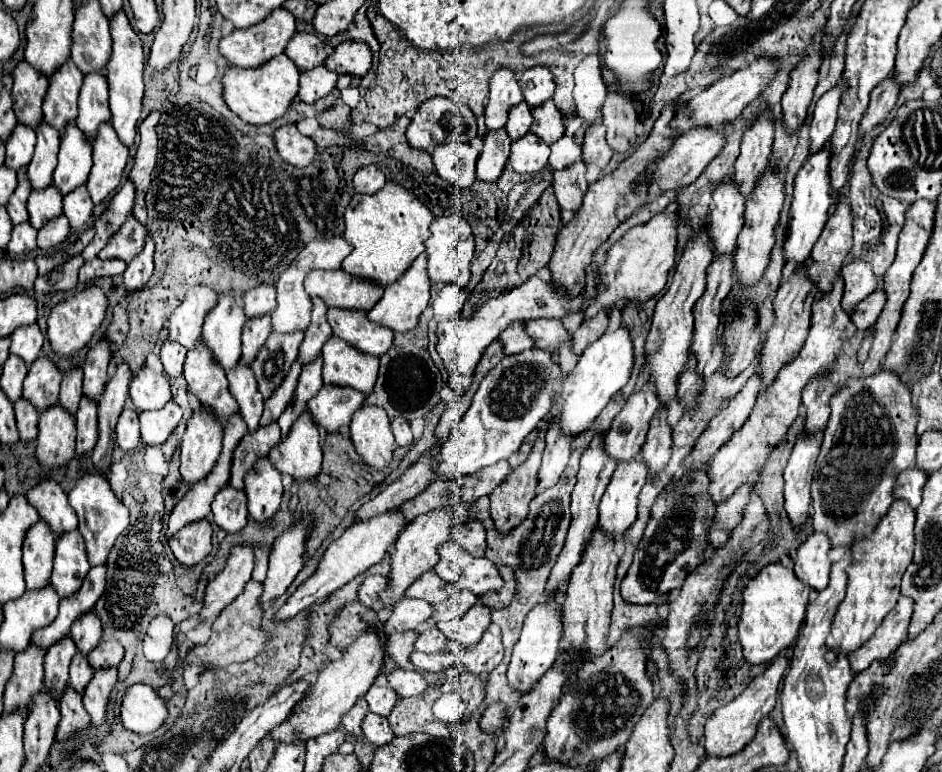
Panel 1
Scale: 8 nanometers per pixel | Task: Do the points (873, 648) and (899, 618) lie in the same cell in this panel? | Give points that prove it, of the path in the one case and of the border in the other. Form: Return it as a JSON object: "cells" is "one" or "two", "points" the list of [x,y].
{"cells":"one","points":[[890,627]]}

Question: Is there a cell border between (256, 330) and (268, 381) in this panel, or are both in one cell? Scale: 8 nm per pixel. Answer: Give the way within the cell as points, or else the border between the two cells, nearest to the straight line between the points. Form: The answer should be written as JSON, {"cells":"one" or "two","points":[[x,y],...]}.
{"cells":"two","points":[[252,367],[253,362],[256,361],[257,356],[260,355],[261,350],[265,347],[265,342],[268,340],[268,337],[272,334],[272,332]]}

